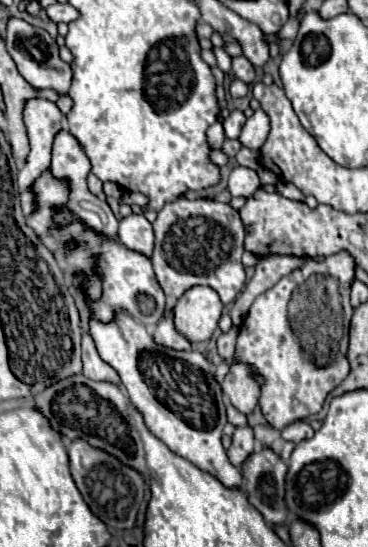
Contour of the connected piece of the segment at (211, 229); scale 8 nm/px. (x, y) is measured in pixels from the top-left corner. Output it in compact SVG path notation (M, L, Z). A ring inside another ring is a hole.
M178 199L174 203L168 203L154 221L154 235L156 235L156 247L152 255L152 265L158 277L158 283L162 285L166 293L166 307L172 309L176 301L182 297L182 293L194 285L208 285L218 291L224 305L232 303L236 295L244 287L244 267L240 263L240 257L244 253L244 225L240 219L240 213L232 209L228 203L220 201L188 201Z

